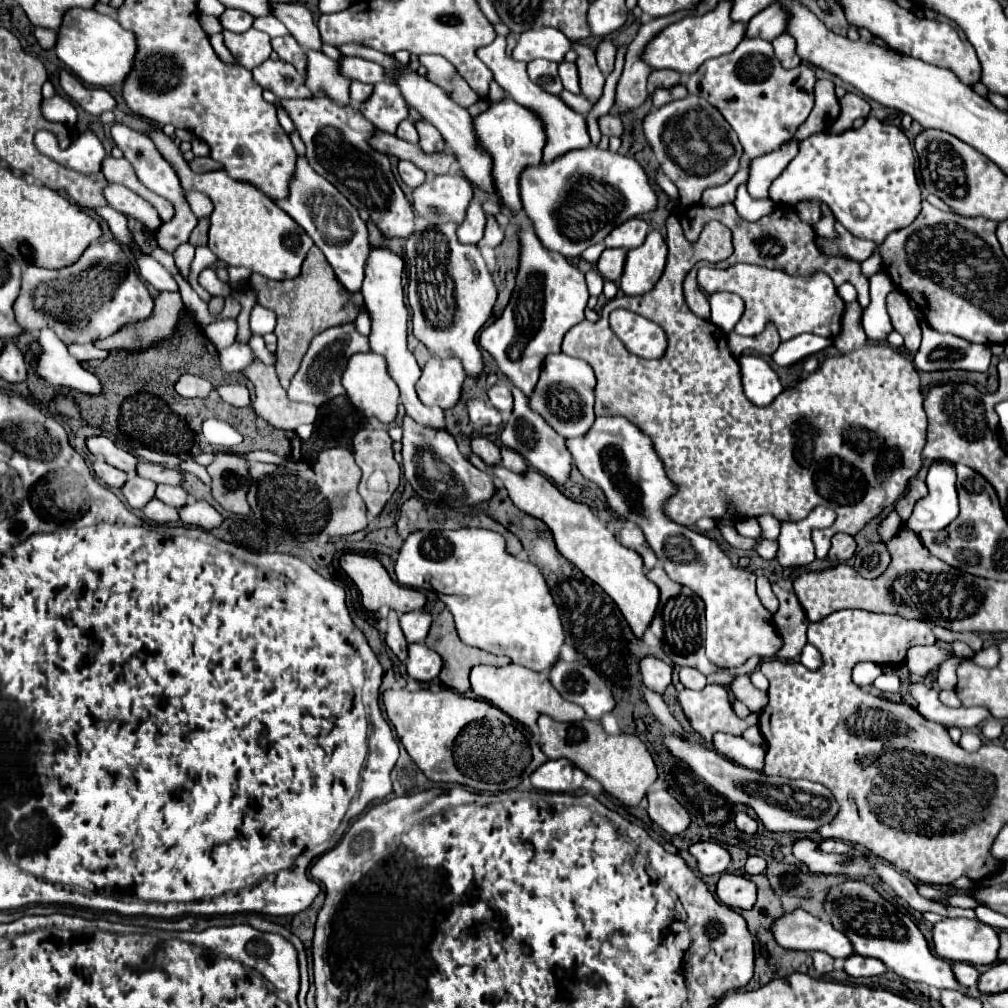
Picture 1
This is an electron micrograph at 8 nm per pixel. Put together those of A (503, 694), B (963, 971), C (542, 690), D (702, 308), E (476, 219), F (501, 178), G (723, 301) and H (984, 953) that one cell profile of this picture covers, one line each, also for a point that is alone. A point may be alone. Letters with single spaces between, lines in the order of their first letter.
A C
B
D
E
F
G
H

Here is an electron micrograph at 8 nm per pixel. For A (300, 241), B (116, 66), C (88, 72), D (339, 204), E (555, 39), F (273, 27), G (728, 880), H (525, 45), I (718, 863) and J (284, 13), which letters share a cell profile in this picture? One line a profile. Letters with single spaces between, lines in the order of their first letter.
A
B C
D
E H
F
G
I
J

